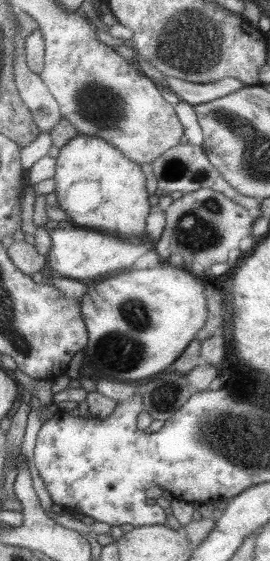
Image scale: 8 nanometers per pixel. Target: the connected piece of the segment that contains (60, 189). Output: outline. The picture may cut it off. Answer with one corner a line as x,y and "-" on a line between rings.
78,134
69,140
55,159
57,165
54,179
57,182
58,204
78,226
90,226
92,230
120,237
145,236
146,218
150,213
151,205
148,201
146,177
140,168
141,164
130,160
107,140
85,134

